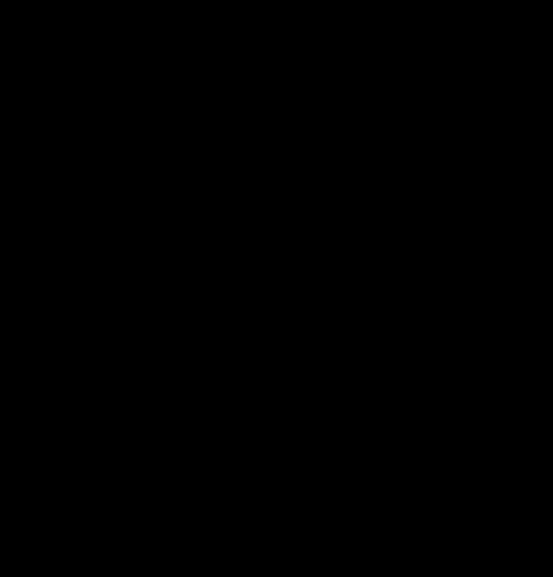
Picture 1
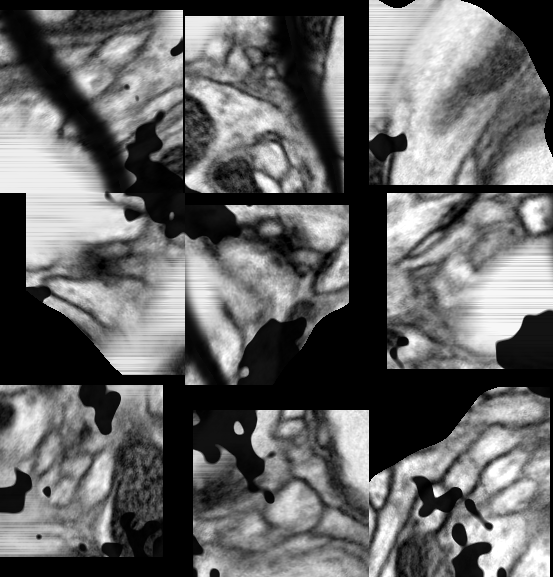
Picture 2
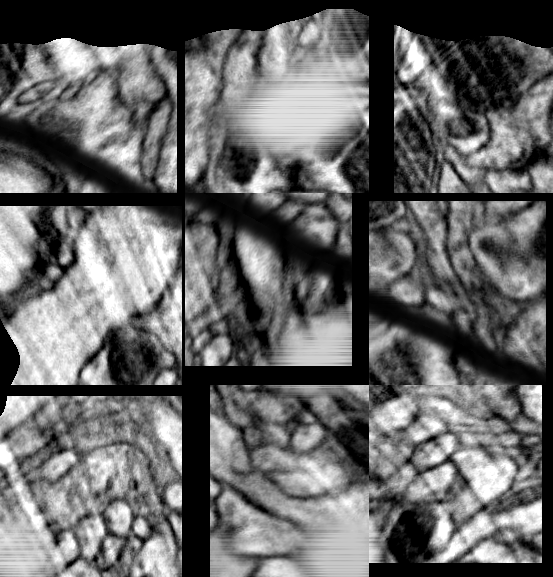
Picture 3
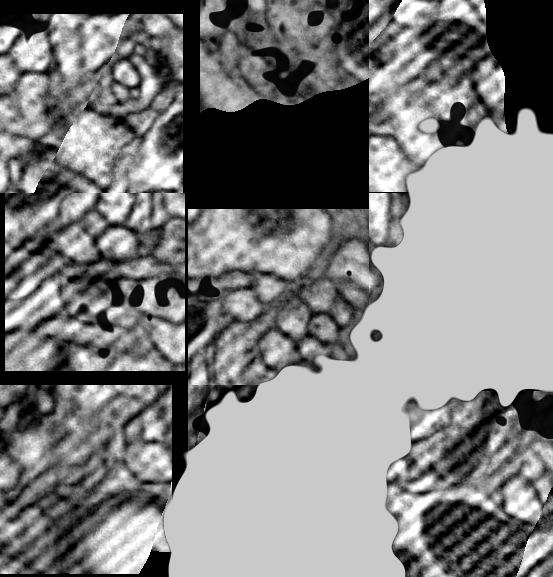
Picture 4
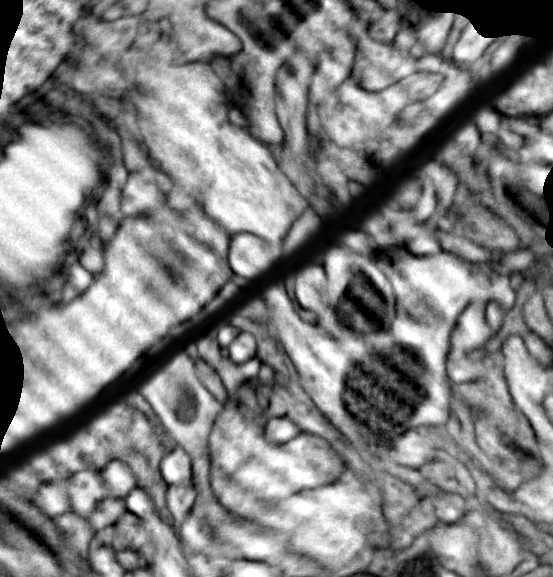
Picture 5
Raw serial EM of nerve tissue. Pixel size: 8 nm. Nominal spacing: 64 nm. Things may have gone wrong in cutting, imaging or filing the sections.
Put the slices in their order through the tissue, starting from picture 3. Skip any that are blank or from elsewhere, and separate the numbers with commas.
3, 5, 2, 4

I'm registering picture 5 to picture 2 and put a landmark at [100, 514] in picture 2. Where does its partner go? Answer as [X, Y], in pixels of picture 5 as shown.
[430, 421]

